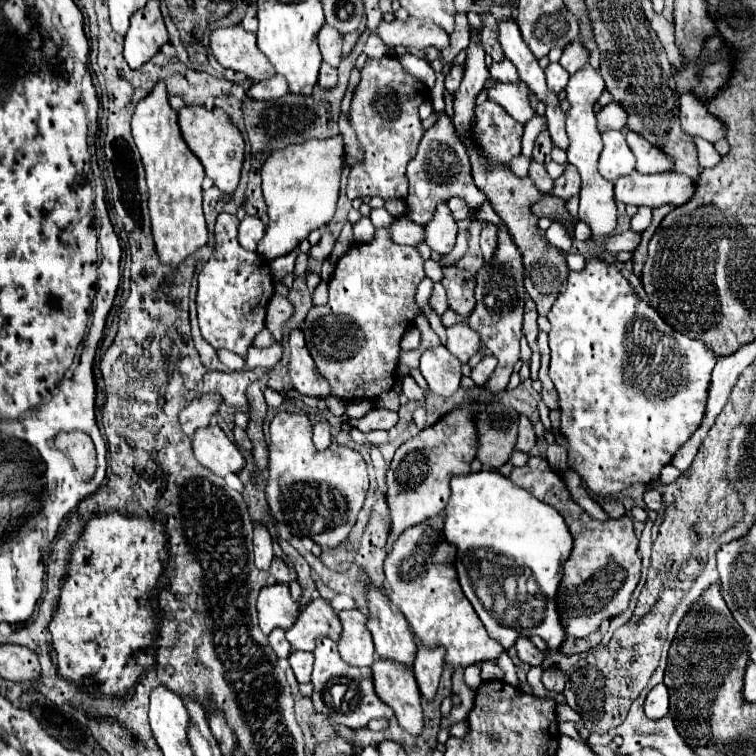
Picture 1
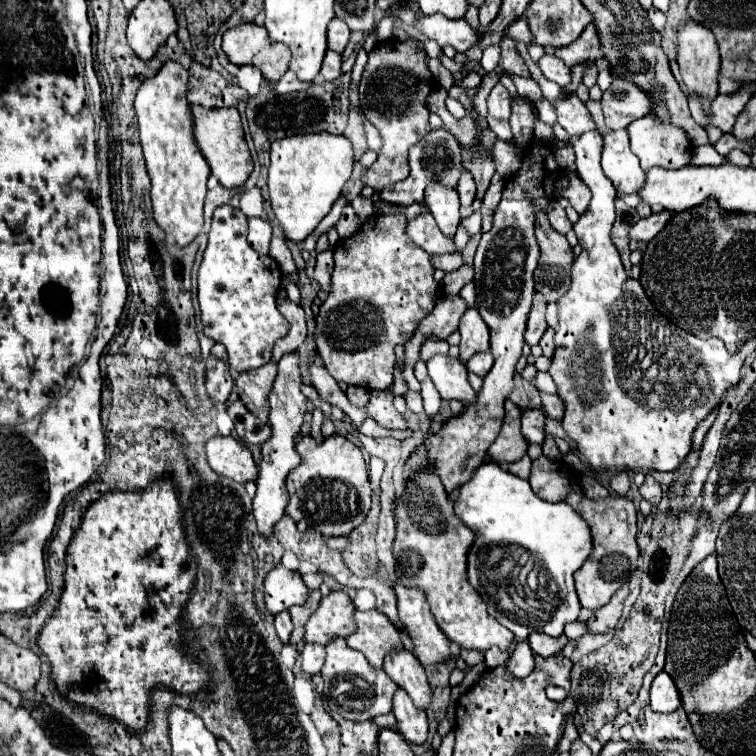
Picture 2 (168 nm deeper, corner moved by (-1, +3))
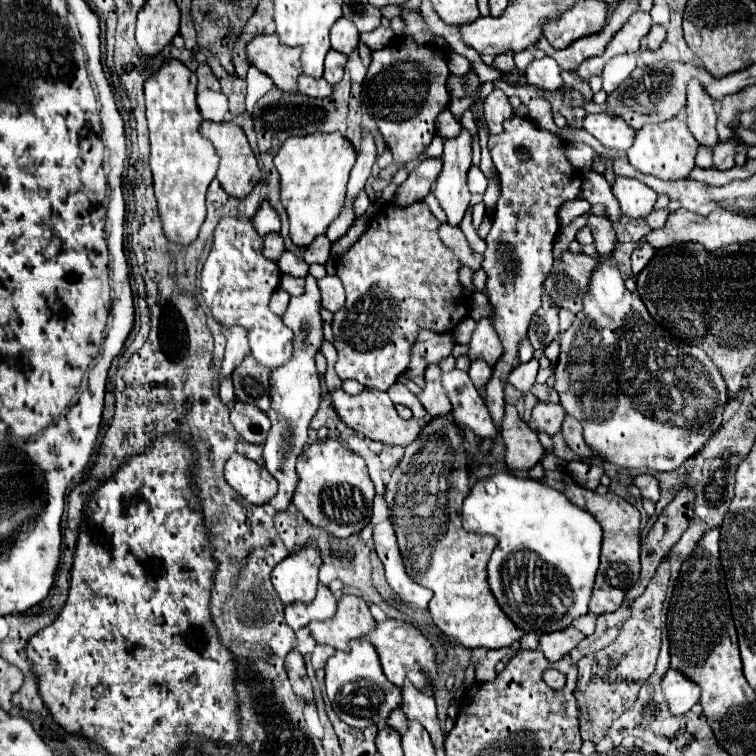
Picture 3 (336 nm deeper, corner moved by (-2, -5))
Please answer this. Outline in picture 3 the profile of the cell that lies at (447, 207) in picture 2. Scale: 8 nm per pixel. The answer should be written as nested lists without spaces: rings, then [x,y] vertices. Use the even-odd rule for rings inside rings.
[[[461,128],[461,134],[453,140],[445,140],[445,152],[443,152],[443,172],[439,174],[437,178],[437,184],[435,184],[435,198],[439,200],[441,208],[445,210],[447,214],[447,224],[451,226],[459,226],[461,220],[463,220],[463,214],[469,206],[469,200],[471,200],[471,194],[469,194],[469,188],[467,188],[467,172],[471,168],[471,134]]]

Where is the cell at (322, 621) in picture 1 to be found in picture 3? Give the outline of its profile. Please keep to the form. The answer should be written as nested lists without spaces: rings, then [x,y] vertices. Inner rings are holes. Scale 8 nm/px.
[[[343,596],[331,620],[309,624],[315,642],[333,646],[335,650],[347,650],[349,640],[363,638],[371,628],[375,628],[375,620],[369,614],[367,602],[359,596]]]

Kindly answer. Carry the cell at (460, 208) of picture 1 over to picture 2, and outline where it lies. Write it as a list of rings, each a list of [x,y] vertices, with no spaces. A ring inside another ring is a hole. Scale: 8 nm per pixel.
[[[468,170],[462,172],[462,176],[458,180],[458,194],[460,194],[462,208],[472,206],[472,200],[476,196],[476,182],[474,182],[474,178],[472,178],[472,174]]]

